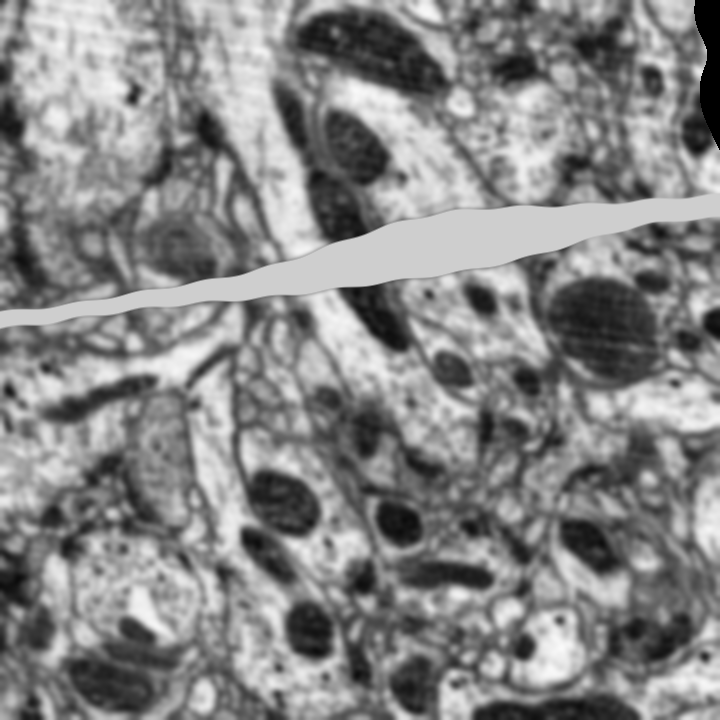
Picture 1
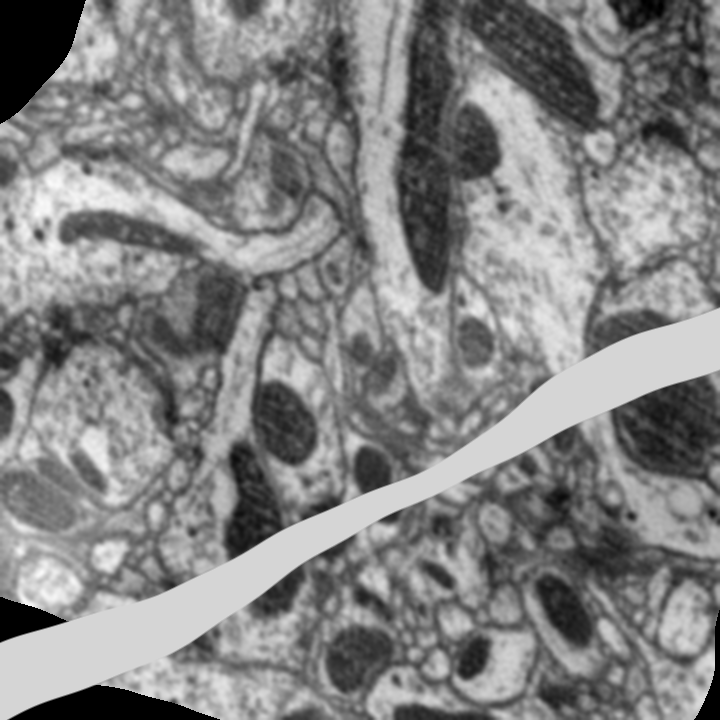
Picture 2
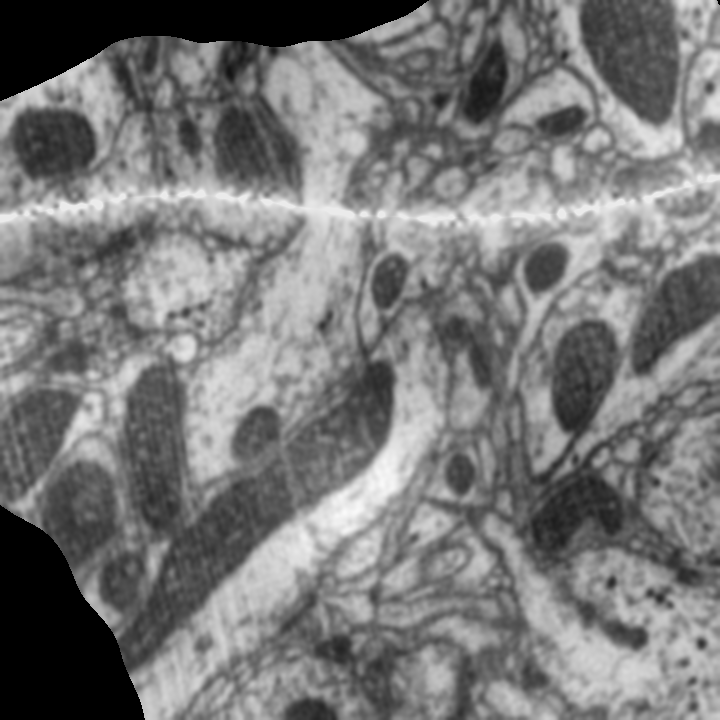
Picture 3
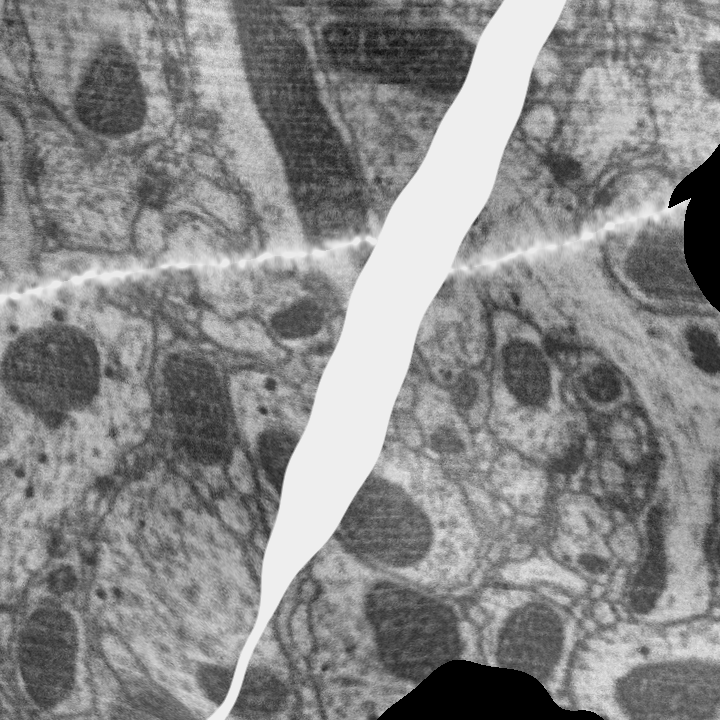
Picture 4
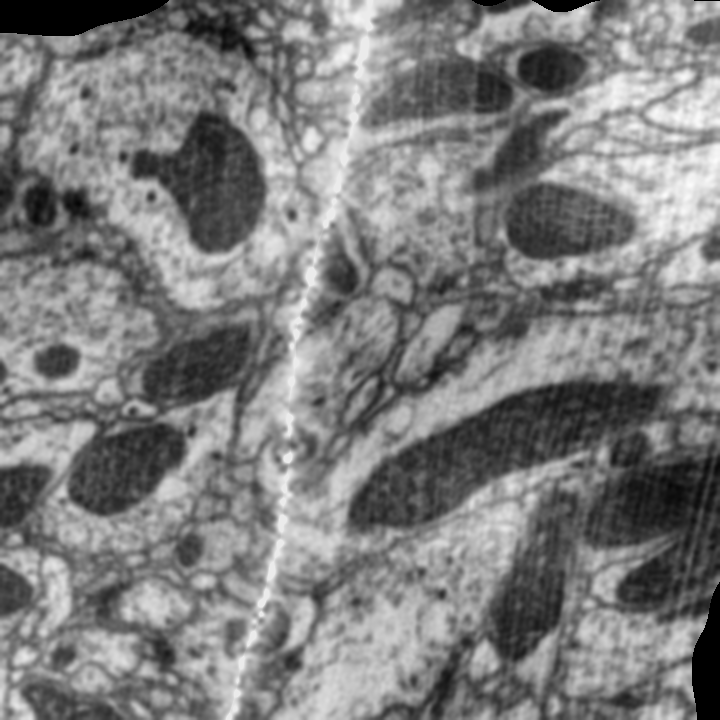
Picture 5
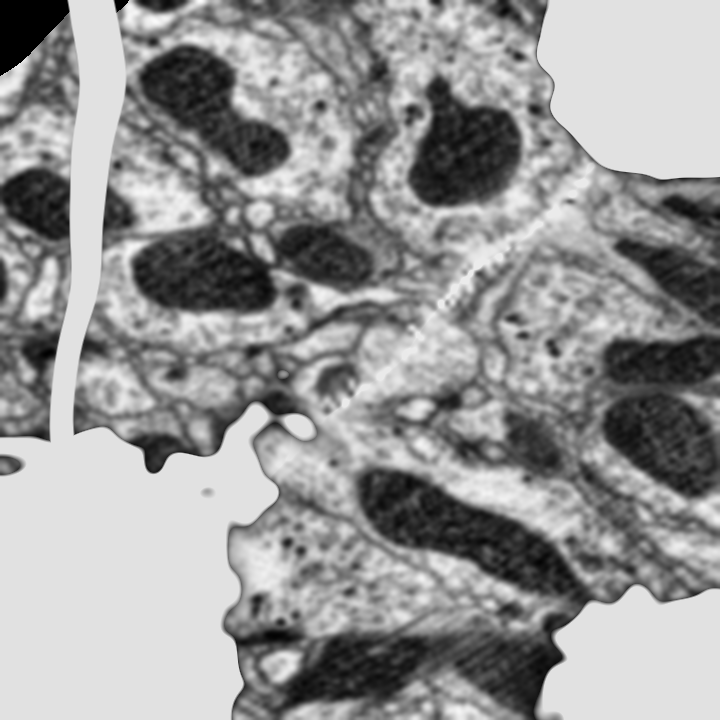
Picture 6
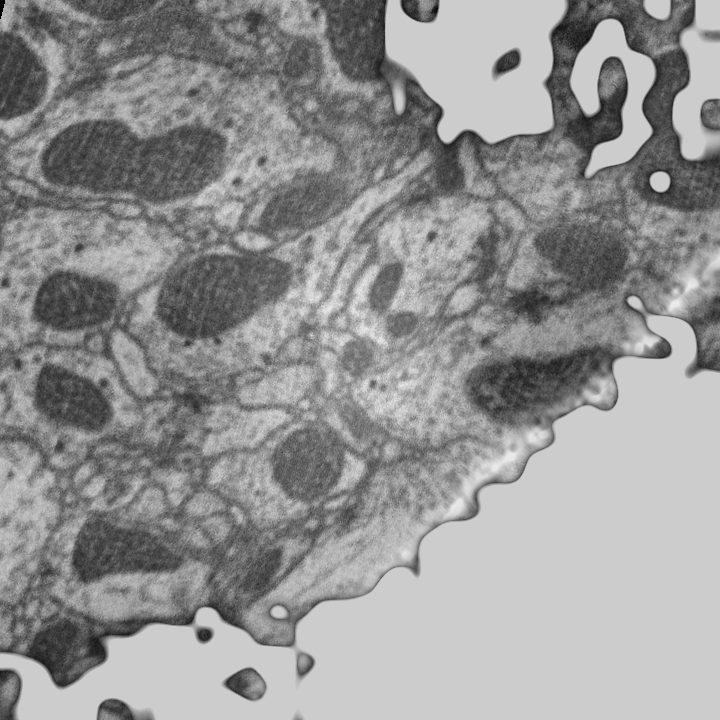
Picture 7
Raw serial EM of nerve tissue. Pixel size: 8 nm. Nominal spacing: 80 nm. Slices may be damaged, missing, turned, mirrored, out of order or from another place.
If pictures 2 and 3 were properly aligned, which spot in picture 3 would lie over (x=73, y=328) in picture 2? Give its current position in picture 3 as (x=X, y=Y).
(x=682, y=563)

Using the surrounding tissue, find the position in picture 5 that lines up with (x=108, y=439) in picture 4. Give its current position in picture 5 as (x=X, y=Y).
(x=167, y=258)

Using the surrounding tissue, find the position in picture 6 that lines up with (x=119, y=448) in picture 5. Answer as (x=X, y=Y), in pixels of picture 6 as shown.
(x=217, y=258)

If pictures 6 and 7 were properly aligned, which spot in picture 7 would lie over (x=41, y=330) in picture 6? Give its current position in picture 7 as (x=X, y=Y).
(x=162, y=409)

